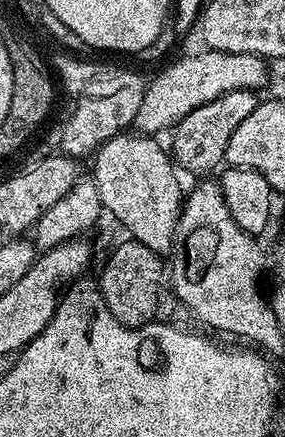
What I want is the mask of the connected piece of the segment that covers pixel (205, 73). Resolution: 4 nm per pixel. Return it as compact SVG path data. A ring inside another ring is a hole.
M202 49L196 55L187 55L176 63L171 63L155 80L150 80L145 89L145 97L141 97L141 109L137 109L137 117L133 124L134 130L140 135L158 136L158 131L174 128L193 109L213 102L215 98L221 97L233 90L249 90L256 93L262 92L268 86L267 73L269 70L268 60L262 59L259 55L249 53L221 53L210 49Z

